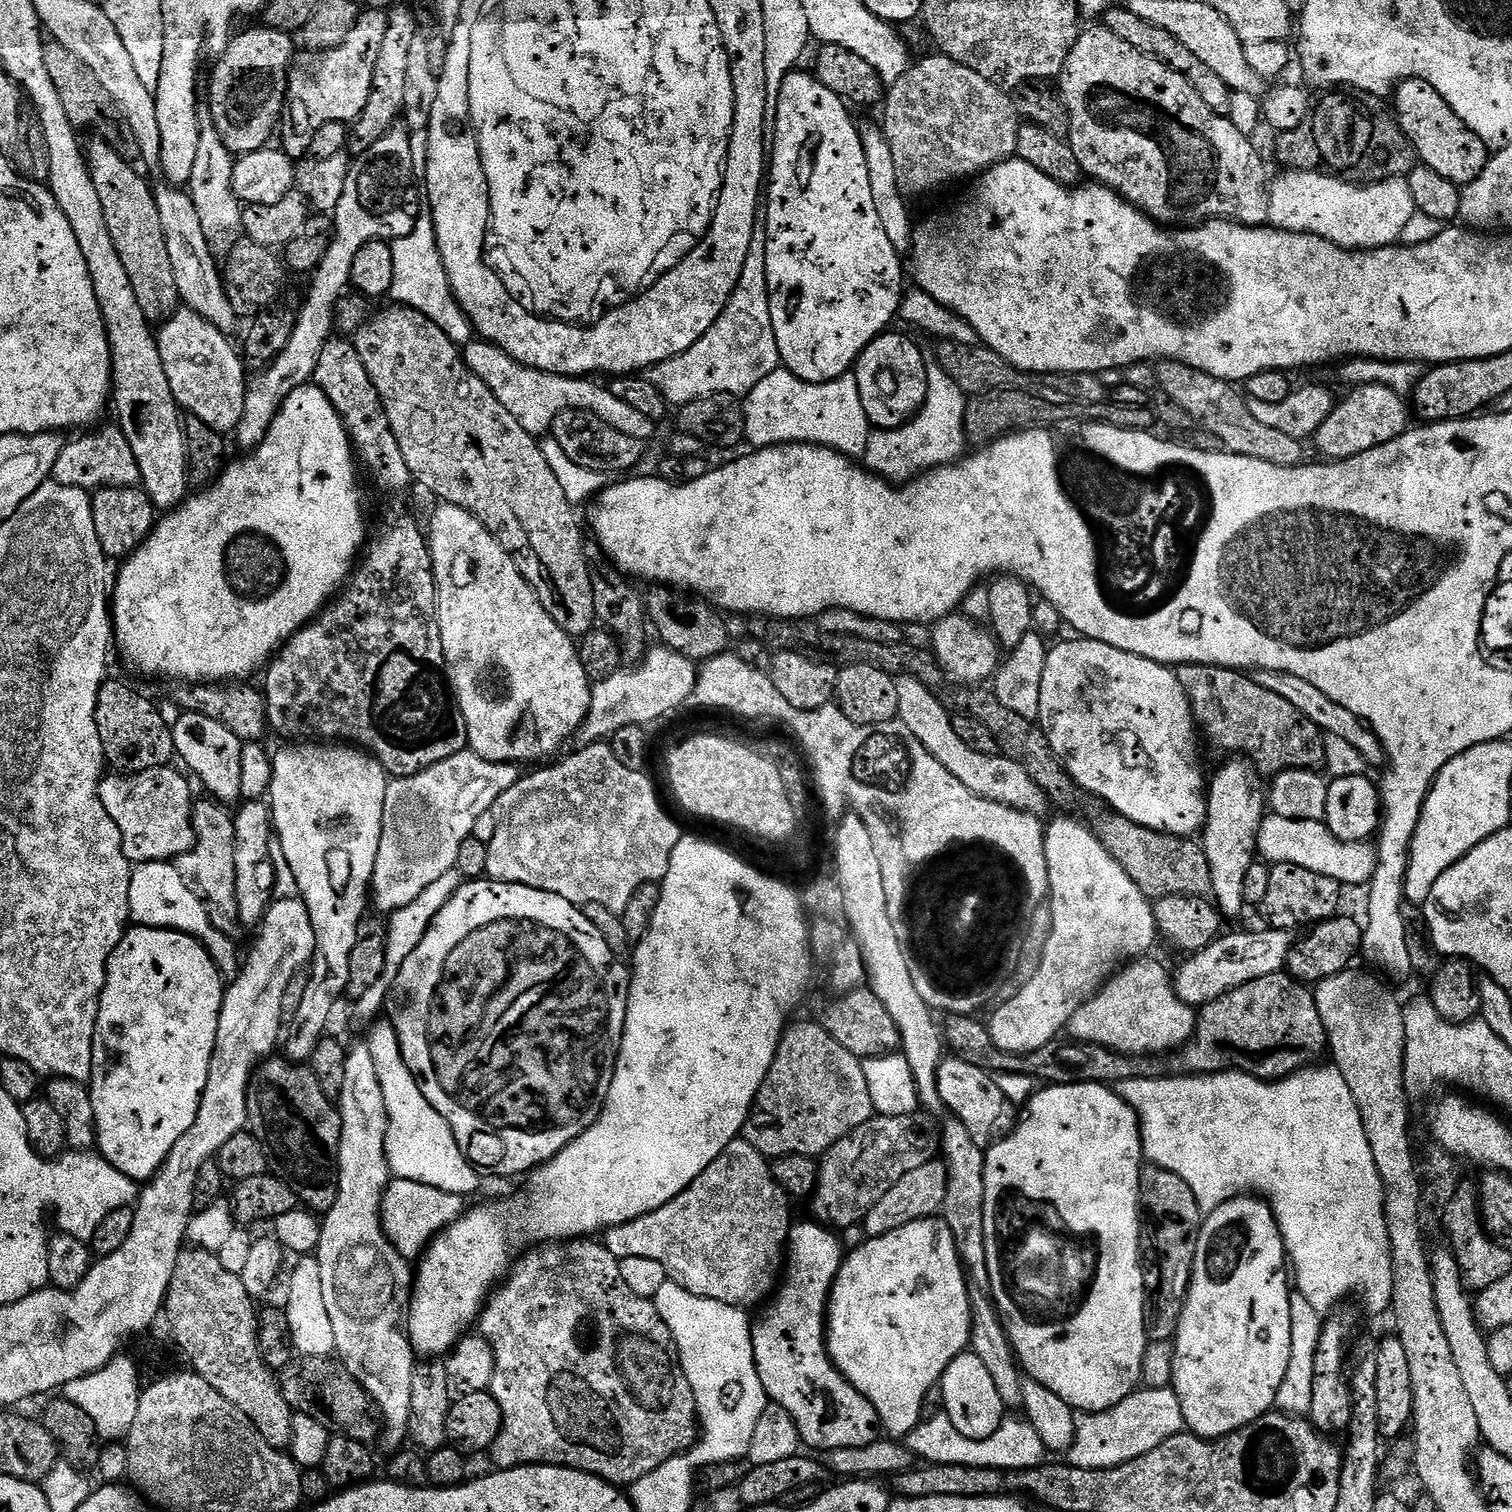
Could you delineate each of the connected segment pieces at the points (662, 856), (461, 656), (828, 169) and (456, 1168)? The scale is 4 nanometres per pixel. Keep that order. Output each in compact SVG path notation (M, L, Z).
M597 742L591 744L589 748L582 748L573 751L573 753L573 756L566 757L561 764L556 764L553 768L540 766L532 770L537 770L537 772L532 772L529 776L528 773L521 775L517 784L510 786L510 790L506 790L496 799L496 805L492 807L491 811L496 825L494 826L494 838L490 838L488 843L486 876L487 879L497 880L503 884L521 884L538 890L546 890L550 894L558 894L562 898L566 898L573 906L597 904L598 906L606 906L606 910L621 914L626 910L627 903L630 902L630 898L633 898L634 892L640 886L663 881L670 866L672 846L680 840L682 829L668 817L667 810L660 805L651 778L644 776L643 771L635 772L626 766L622 766L622 762L618 762L618 758L614 758L614 750L607 743Z
M441 503L439 507L440 509L433 514L428 528L426 524L426 539L428 553L432 555L432 576L436 580L436 621L442 638L444 667L456 707L460 709L464 719L468 748L495 764L525 766L524 764L533 763L532 765L535 765L537 762L547 761L544 760L547 756L554 755L567 740L569 743L575 737L576 731L580 729L584 719L588 716L588 709L592 707L592 684L586 670L582 670L577 645L574 643L573 637L567 636L562 630L562 626L558 626L558 622L554 622L554 618L550 618L550 614L546 614L542 602L538 602L534 590L528 585L526 578L522 578L518 566L514 566L512 555L486 531L482 522L478 522L476 516L456 504Z
M793 70L791 74L782 82L782 90L778 94L776 99L776 118L774 121L774 127L776 127L776 137L771 137L770 140L770 167L766 172L766 208L768 204L768 217L763 217L762 220L762 239L766 246L766 286L768 287L768 301L770 302L770 322L774 326L774 338L778 342L778 354L780 355L780 363L783 367L787 368L789 372L794 373L798 378L802 378L806 382L814 382L815 384L825 384L831 380L836 380L840 376L849 375L853 371L856 359L862 354L862 350L866 350L866 346L871 340L876 339L889 327L888 324L893 319L897 319L900 311L900 297L904 295L906 291L906 285L904 285L904 276L906 280L906 272L900 269L900 260L902 260L901 253L891 246L890 239L886 238L886 233L882 230L881 219L878 218L878 213L874 210L873 193L870 190L869 173L867 170L866 156L863 152L863 144L860 141L861 131L852 121L852 116L848 113L849 105L838 95L834 94L834 90L830 90L826 86L822 86L822 82L817 80L815 75L809 74L808 76L801 70Z
M381 1018L366 1037L370 1054L374 1058L374 1066L381 1074L382 1098L386 1102L388 1130L384 1134L384 1149L388 1159L389 1173L395 1179L422 1182L426 1186L434 1186L438 1190L448 1192L451 1196L471 1197L471 1192L480 1188L481 1173L473 1168L464 1152L458 1146L450 1126L426 1102L416 1079L410 1074L400 1057L400 1043L396 1040L396 1032L387 1019Z

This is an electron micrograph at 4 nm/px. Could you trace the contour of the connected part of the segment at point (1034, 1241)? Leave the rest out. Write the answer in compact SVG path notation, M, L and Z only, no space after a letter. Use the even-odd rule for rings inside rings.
M1053 1084L1036 1090L1027 1100L1020 1125L1005 1140L997 1139L987 1149L984 1158L984 1237L986 1254L983 1267L988 1267L990 1299L996 1305L1003 1324L1012 1341L1012 1350L1019 1367L1031 1379L1054 1390L1074 1410L1081 1413L1105 1412L1122 1398L1137 1391L1141 1383L1142 1358L1150 1343L1144 1326L1146 1268L1142 1263L1142 1209L1140 1207L1140 1174L1142 1171L1142 1145L1140 1122L1136 1111L1125 1102L1119 1091L1107 1084Z

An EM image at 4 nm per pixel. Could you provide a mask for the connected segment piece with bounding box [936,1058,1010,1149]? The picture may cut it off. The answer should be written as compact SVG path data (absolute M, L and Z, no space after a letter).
M944 1058L940 1061L940 1069L936 1075L940 1103L949 1108L951 1115L966 1126L970 1138L979 1148L987 1149L997 1135L996 1127L1004 1120L1004 1115L1010 1110L1010 1103L1002 1091L994 1086L991 1075L983 1072L978 1066L970 1066L970 1062L962 1062L955 1058Z

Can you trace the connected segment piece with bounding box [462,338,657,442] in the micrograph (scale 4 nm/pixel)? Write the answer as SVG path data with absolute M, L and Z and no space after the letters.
M483 338L473 339L463 345L462 359L464 365L471 370L518 418L522 430L526 430L537 438L543 437L552 427L554 418L566 410L582 410L602 418L606 426L614 426L614 430L619 430L621 434L630 434L630 438L638 438L645 442L655 434L657 425L650 418L646 418L638 410L610 394L610 390L603 383L595 384L595 379L581 378L578 376L555 376L542 370L528 368L524 364L519 364L514 358L510 358L497 344L489 344Z

